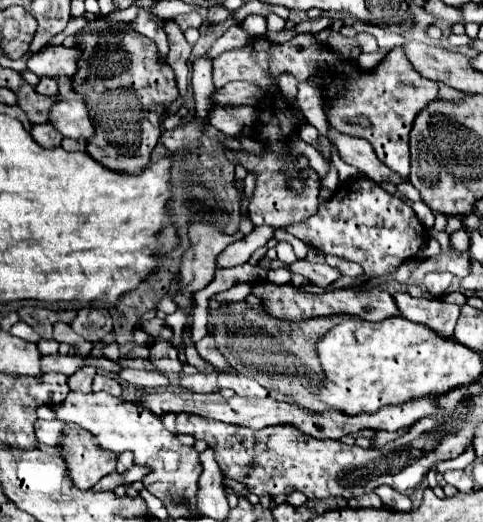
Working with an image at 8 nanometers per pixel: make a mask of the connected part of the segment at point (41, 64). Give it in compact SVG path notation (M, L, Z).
M65 45L49 47L49 49L43 49L35 55L31 55L27 69L39 77L43 77L43 75L47 75L47 77L63 77L63 75L73 77L77 71L79 55L81 55L79 47L65 47Z

